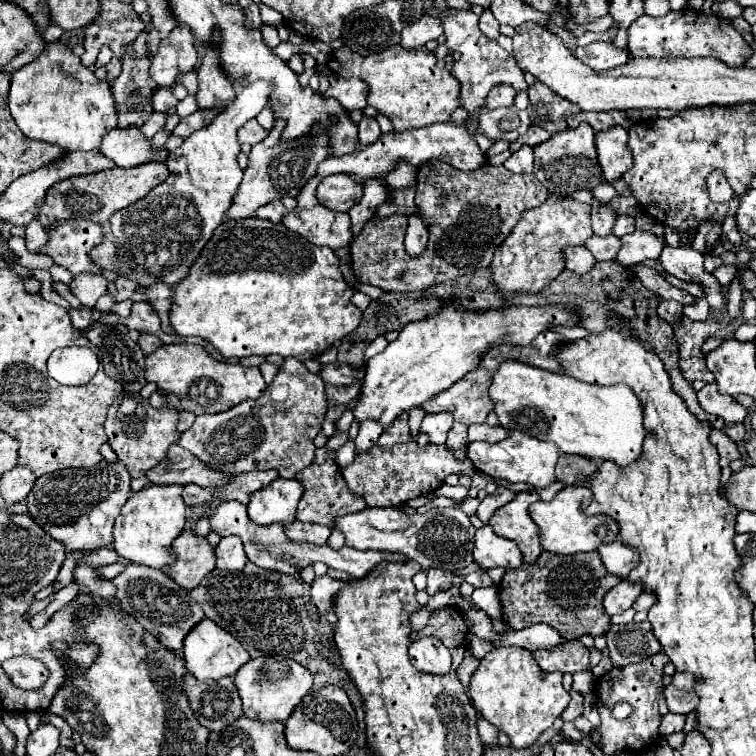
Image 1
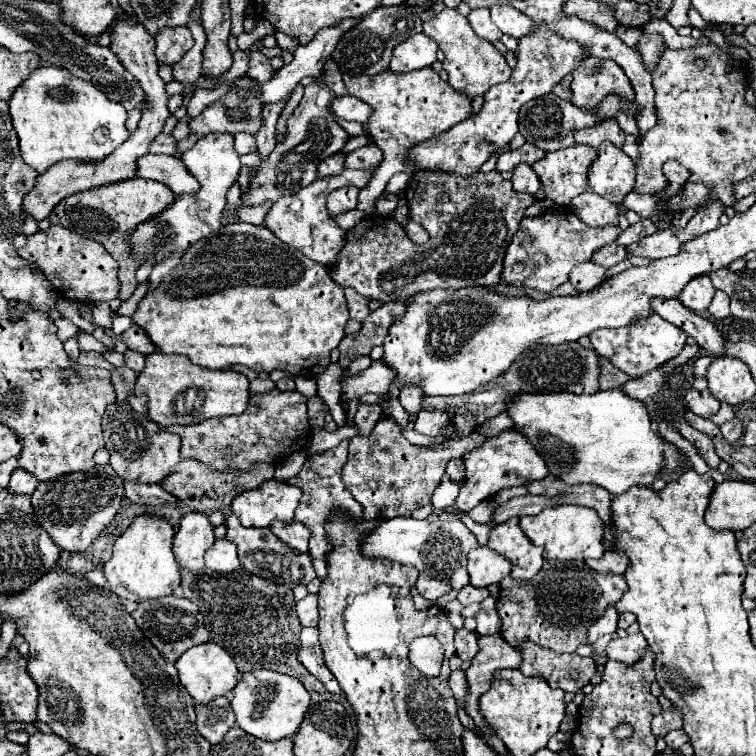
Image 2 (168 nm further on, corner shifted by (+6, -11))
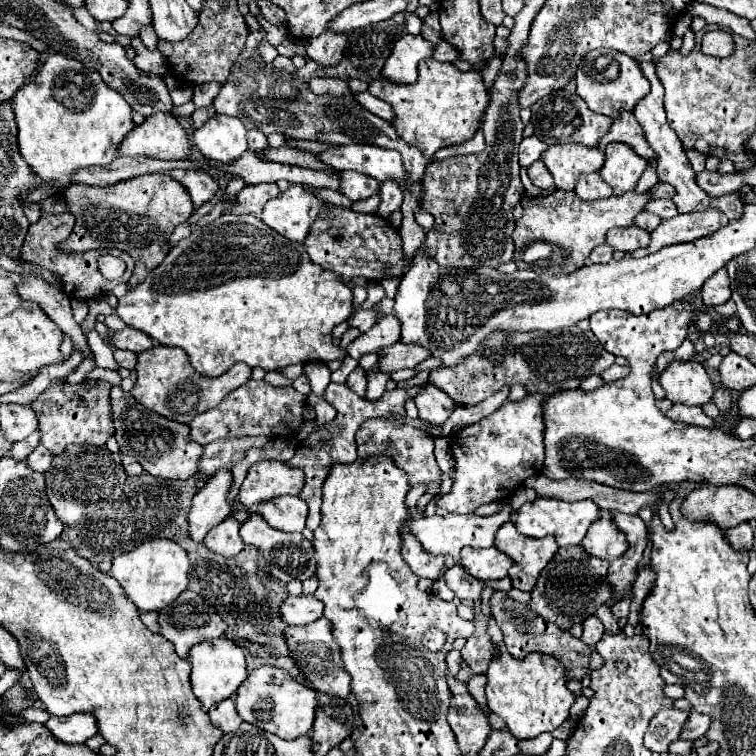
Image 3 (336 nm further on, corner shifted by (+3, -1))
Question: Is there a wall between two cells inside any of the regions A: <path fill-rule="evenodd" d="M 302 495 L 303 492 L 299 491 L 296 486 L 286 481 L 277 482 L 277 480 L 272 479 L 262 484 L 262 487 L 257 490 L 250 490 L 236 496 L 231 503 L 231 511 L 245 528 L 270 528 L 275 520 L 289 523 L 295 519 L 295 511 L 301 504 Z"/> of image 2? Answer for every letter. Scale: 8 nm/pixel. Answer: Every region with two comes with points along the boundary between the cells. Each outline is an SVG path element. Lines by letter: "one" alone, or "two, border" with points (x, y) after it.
A: one

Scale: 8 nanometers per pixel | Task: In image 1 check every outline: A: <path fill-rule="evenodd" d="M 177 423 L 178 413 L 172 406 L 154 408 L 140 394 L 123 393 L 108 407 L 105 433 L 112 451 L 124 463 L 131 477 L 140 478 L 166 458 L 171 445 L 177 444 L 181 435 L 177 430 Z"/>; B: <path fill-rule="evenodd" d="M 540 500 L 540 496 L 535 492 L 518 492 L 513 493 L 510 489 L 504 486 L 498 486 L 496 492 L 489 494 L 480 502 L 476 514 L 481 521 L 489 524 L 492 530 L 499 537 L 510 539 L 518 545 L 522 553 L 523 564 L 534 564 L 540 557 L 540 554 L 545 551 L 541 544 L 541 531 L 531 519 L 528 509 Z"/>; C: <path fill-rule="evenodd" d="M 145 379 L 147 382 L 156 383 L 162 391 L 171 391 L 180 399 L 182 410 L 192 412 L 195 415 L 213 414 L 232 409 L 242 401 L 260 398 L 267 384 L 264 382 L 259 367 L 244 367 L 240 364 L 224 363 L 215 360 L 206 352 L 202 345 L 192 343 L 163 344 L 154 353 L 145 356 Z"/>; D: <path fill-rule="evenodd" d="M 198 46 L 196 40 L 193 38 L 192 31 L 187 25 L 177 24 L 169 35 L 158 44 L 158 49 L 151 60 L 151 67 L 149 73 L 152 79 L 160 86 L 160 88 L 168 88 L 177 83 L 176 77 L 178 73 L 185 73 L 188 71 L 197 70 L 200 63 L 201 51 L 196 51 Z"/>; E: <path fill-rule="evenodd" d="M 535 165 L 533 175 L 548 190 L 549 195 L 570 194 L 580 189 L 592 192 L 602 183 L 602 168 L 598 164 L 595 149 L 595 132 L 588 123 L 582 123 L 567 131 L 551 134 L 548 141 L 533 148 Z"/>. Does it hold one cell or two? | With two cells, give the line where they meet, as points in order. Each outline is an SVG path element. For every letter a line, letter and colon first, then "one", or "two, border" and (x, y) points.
A: one
B: two, border (517, 493), (489, 518), (489, 523)
C: one
D: one
E: one

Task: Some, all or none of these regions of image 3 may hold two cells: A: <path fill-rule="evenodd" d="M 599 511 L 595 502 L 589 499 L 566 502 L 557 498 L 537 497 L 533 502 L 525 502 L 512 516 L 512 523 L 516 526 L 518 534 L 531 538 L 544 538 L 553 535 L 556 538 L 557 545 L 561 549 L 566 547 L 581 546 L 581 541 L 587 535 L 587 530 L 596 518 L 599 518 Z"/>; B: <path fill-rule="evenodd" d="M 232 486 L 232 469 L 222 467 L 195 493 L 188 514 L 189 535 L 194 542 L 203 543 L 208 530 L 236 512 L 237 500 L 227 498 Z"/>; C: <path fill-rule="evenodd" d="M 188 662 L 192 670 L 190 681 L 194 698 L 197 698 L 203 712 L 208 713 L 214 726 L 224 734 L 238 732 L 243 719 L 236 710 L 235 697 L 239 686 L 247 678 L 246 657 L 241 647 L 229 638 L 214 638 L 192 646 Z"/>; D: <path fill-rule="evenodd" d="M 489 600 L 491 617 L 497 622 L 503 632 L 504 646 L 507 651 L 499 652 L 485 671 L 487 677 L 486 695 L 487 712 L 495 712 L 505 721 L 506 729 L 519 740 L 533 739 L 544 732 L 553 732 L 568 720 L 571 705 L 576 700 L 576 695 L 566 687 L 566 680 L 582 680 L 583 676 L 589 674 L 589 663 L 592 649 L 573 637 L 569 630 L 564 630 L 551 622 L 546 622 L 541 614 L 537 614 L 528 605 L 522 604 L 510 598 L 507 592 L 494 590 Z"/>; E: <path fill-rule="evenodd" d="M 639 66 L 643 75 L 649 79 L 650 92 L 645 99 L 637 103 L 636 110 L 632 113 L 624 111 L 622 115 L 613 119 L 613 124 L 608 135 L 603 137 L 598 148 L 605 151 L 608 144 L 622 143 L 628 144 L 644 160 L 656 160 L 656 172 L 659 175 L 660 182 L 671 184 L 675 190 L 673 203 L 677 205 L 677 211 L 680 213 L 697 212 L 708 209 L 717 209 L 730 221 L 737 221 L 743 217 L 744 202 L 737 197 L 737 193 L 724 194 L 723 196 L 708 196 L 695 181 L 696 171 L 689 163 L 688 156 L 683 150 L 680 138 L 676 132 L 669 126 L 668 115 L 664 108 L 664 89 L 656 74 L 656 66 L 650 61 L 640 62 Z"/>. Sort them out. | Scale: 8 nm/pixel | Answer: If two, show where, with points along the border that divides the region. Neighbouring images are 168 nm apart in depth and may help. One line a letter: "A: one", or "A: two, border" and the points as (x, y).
A: one
B: one
C: two, border (234, 698), (227, 697), (218, 701), (208, 713)
D: two, border (507, 650), (518, 658), (531, 651), (552, 655), (564, 667), (567, 679)
E: two, border (632, 112), (648, 143), (655, 152), (656, 159)

